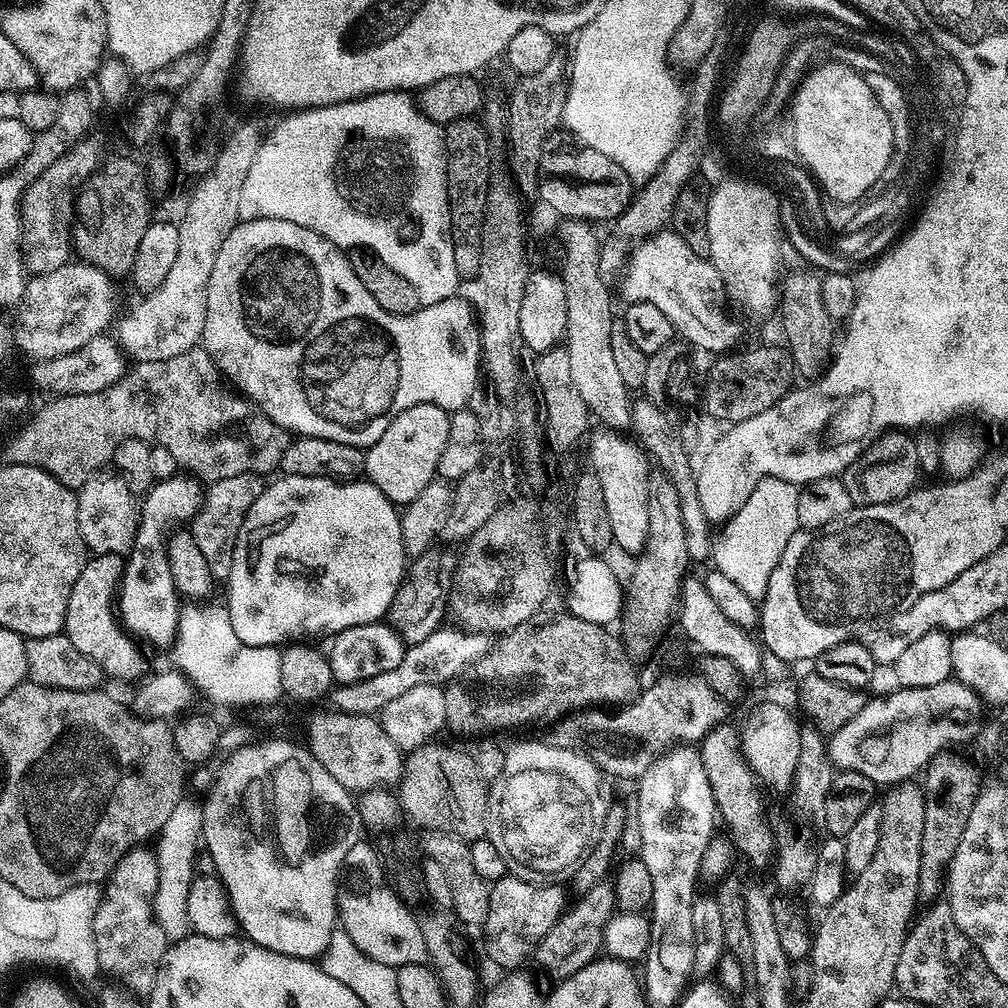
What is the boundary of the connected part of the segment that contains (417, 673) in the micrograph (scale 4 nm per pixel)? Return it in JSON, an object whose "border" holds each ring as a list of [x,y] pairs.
{"border":[[[460,626],[448,627],[436,628],[434,634],[430,634],[430,638],[425,638],[417,644],[407,645],[402,662],[398,662],[398,666],[394,666],[394,670],[374,674],[374,678],[366,678],[353,684],[333,687],[328,695],[331,709],[346,714],[376,716],[390,702],[394,702],[394,698],[406,694],[406,690],[414,690],[414,686],[426,686],[427,684],[447,685],[449,680],[461,676],[474,661],[482,659],[488,653],[490,640],[485,633],[470,632]]]}

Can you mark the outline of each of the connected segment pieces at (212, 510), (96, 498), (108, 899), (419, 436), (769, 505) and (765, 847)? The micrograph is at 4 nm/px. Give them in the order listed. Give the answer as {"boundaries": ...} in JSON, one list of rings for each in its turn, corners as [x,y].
{"boundaries":[[[[255,472],[234,474],[234,478],[213,480],[207,485],[204,501],[198,514],[190,522],[190,531],[194,538],[194,546],[198,546],[202,558],[206,558],[206,566],[210,566],[213,581],[227,581],[230,570],[234,566],[234,546],[240,533],[242,522],[254,506],[258,494],[266,487],[265,481]]],[[[101,470],[91,476],[79,488],[76,497],[78,502],[78,526],[84,539],[84,546],[89,553],[105,556],[126,554],[132,549],[136,537],[138,519],[138,500],[121,476],[112,470]]],[[[135,846],[108,873],[102,884],[102,895],[92,919],[92,937],[98,950],[98,962],[105,973],[113,972],[128,990],[141,998],[152,995],[152,987],[158,978],[160,963],[170,947],[163,926],[156,921],[156,887],[160,884],[160,860],[148,846]]],[[[419,404],[410,406],[410,410],[402,410],[398,418],[386,426],[386,434],[378,438],[378,442],[369,444],[364,454],[364,476],[367,483],[374,485],[387,500],[392,501],[397,506],[407,506],[426,486],[437,479],[436,467],[438,466],[438,457],[442,455],[442,450],[446,446],[446,434],[450,434],[449,413],[443,408],[433,404]]],[[[766,476],[756,484],[751,500],[723,521],[724,536],[715,537],[712,546],[715,571],[728,575],[754,601],[763,600],[770,574],[774,566],[778,566],[778,558],[782,558],[786,542],[790,542],[790,538],[800,528],[799,497],[797,485],[788,480]]],[[[724,722],[715,728],[708,729],[706,735],[699,741],[698,751],[701,756],[702,766],[705,767],[706,778],[709,779],[712,787],[712,794],[714,802],[716,803],[716,811],[719,819],[726,827],[732,831],[731,843],[736,843],[736,848],[753,864],[756,868],[764,868],[773,863],[774,853],[777,851],[777,837],[774,835],[774,829],[768,825],[768,820],[764,817],[764,800],[760,797],[762,793],[761,785],[756,779],[756,773],[752,771],[748,760],[744,757],[744,750],[742,747],[742,736],[739,731],[736,732],[729,725]]]]}

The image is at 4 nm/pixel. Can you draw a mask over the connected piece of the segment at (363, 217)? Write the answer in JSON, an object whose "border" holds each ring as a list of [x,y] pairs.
{"border":[[[407,91],[379,92],[373,96],[364,96],[361,100],[347,100],[341,104],[331,104],[321,108],[306,108],[293,111],[283,119],[288,123],[288,152],[258,152],[254,162],[250,162],[250,174],[242,182],[238,198],[240,220],[261,220],[262,218],[282,218],[286,222],[298,222],[314,230],[341,250],[368,250],[383,264],[390,266],[394,274],[402,274],[410,286],[420,294],[421,301],[445,300],[454,295],[454,285],[458,280],[457,272],[448,272],[448,248],[452,245],[450,214],[446,210],[446,165],[444,162],[444,133],[420,109],[419,103],[412,100]]]}

